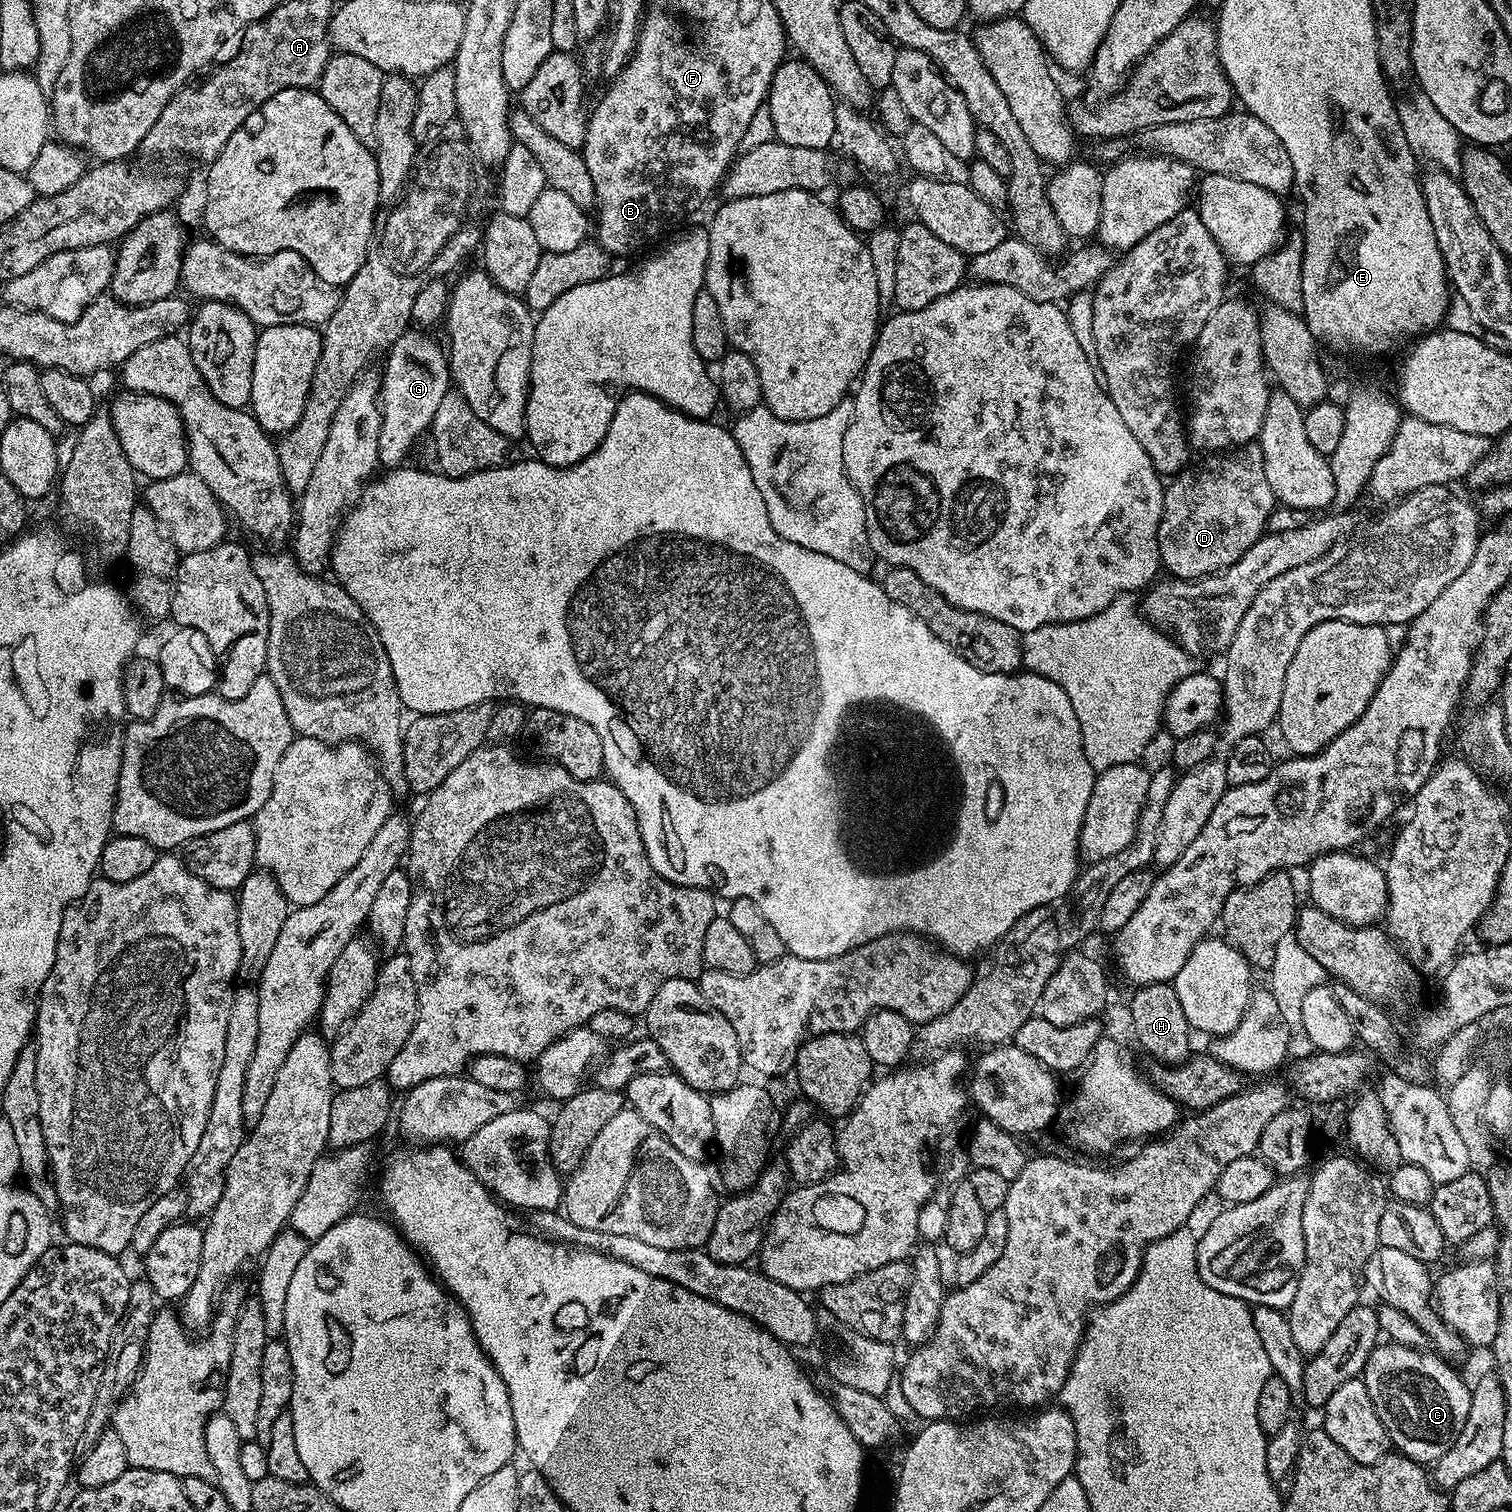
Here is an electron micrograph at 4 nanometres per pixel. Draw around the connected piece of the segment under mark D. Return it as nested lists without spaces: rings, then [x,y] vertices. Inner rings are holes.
[[[1259,443],[1241,444],[1231,450],[1219,454],[1208,454],[1201,464],[1193,463],[1185,467],[1179,474],[1171,477],[1170,483],[1164,489],[1164,509],[1162,522],[1158,530],[1158,550],[1160,563],[1169,568],[1171,575],[1177,580],[1198,580],[1201,576],[1209,576],[1215,572],[1226,570],[1254,542],[1265,535],[1269,527],[1268,519],[1272,511],[1278,508],[1274,490],[1270,490],[1270,482],[1266,482],[1266,466],[1262,458]]]

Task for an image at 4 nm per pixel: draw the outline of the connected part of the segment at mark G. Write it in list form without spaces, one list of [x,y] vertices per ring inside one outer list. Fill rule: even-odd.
[[[424,330],[404,331],[392,342],[387,353],[380,385],[380,412],[384,415],[382,434],[378,440],[380,464],[385,469],[403,465],[408,451],[420,435],[432,427],[434,413],[442,403],[442,398],[453,387],[452,371],[448,365],[448,353],[443,343],[439,344]],[[392,352],[392,353],[391,353]]]

